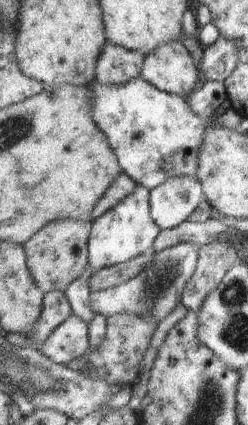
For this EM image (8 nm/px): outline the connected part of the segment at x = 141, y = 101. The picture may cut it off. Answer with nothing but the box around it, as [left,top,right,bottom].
[89,76,214,191]

